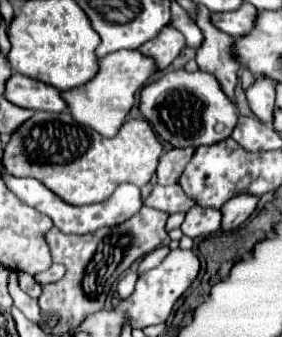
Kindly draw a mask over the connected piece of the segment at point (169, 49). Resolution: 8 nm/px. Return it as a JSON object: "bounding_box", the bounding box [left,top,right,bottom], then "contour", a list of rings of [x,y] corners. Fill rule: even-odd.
{"bounding_box":[140,26,186,70],"contour":[[[164,26],[164,32],[160,32],[152,40],[148,40],[148,44],[144,44],[140,48],[140,52],[154,58],[160,70],[166,70],[174,62],[174,58],[182,52],[184,46],[186,46],[184,36],[176,28]]]}

